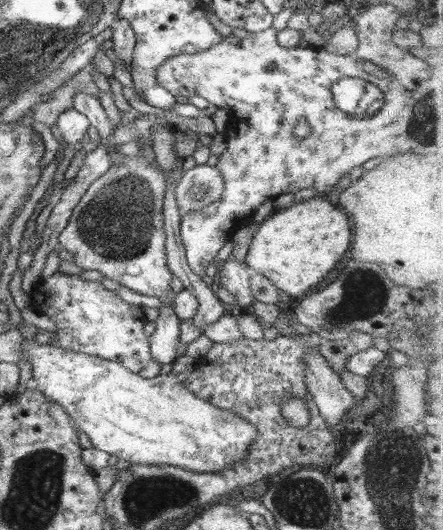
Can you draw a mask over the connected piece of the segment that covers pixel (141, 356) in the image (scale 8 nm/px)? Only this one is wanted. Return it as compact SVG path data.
M58 270L37 282L35 290L45 297L43 303L37 305L39 312L50 317L57 325L57 330L53 332L57 339L49 344L120 363L144 378L159 375L162 365L154 361L150 352L150 338L143 332L143 325L147 321L144 308L123 301L116 292L109 291L97 280L83 280L80 275Z

